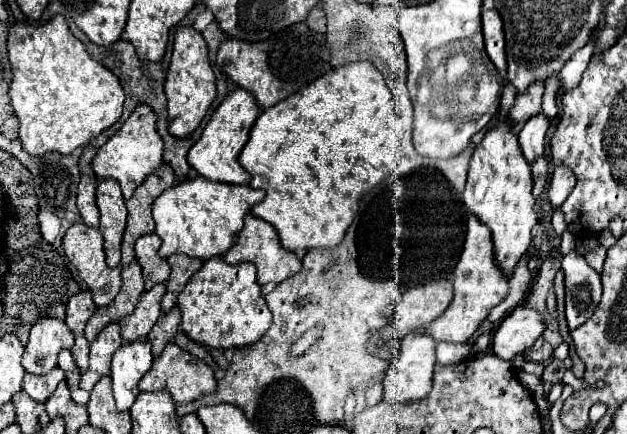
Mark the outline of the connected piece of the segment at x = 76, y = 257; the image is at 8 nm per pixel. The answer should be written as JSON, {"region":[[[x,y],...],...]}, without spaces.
{"region":[[[83,222],[73,224],[67,234],[63,236],[63,250],[69,262],[77,268],[81,280],[89,286],[93,300],[97,306],[109,306],[113,298],[117,296],[121,288],[121,270],[109,270],[105,264],[105,252],[103,252],[103,236],[97,228],[89,228]]]}

